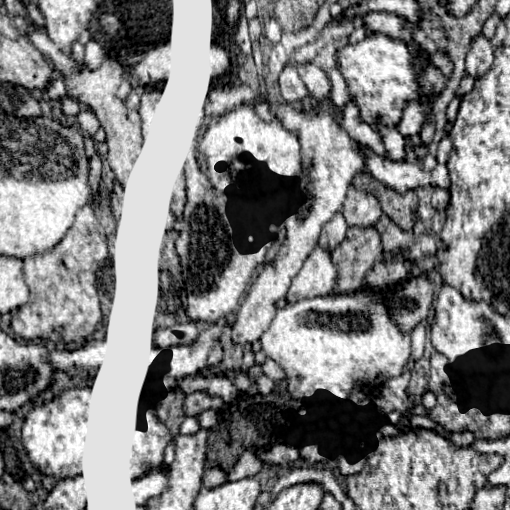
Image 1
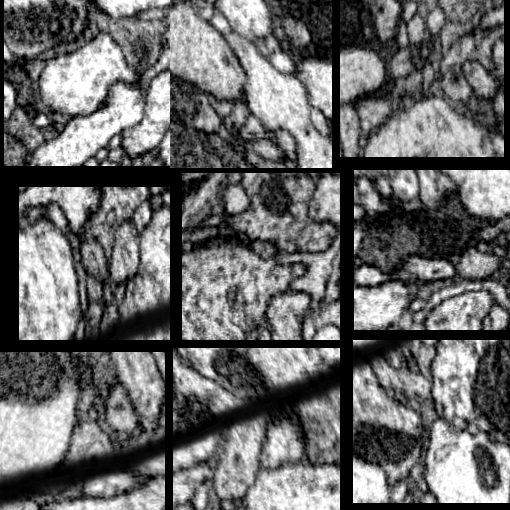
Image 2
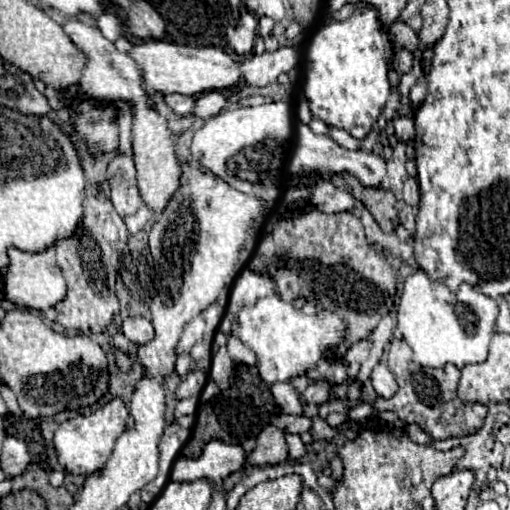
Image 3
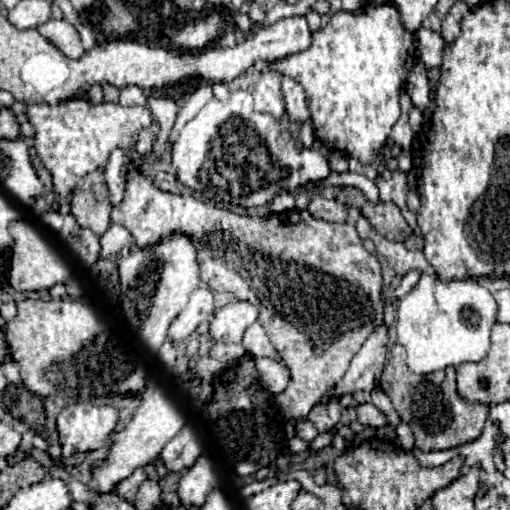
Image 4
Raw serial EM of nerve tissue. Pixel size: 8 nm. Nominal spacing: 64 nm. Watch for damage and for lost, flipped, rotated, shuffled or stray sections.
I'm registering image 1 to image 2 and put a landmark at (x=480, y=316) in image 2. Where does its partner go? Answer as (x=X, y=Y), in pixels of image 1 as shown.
(x=317, y=501)

